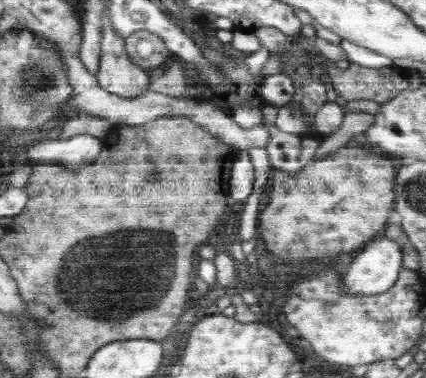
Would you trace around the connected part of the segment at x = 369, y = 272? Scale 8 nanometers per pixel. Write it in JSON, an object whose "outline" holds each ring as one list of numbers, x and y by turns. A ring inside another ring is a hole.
{"outline":[[382,235,348,264,342,294,370,296,387,292,400,277,402,261,399,244]]}

